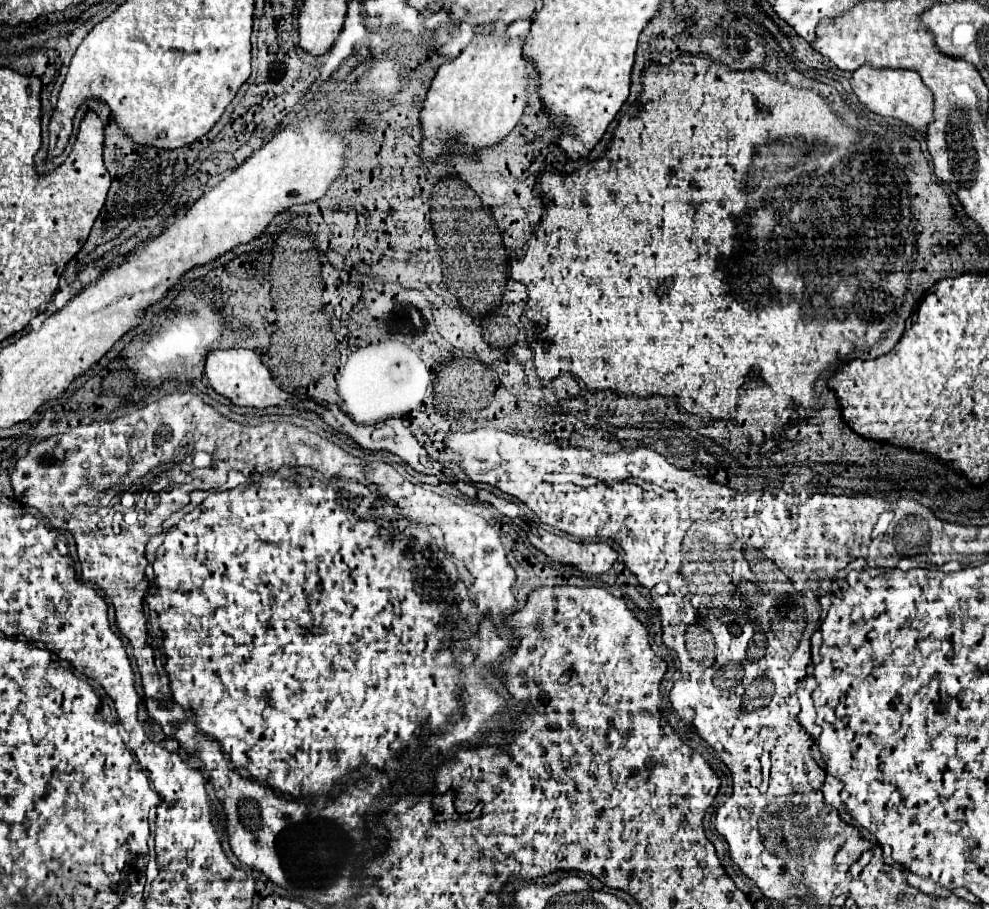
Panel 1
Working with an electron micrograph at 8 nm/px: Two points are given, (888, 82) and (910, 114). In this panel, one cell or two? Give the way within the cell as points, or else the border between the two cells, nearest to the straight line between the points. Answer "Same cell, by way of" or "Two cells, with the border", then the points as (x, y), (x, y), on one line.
Same cell, by way of (898, 98)

